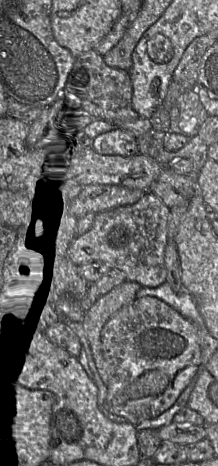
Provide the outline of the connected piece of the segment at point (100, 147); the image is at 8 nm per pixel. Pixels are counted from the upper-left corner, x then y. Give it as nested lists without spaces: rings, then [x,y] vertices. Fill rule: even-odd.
[[[119,128],[95,137],[92,140],[92,150],[99,155],[126,158],[139,154],[137,139]]]

